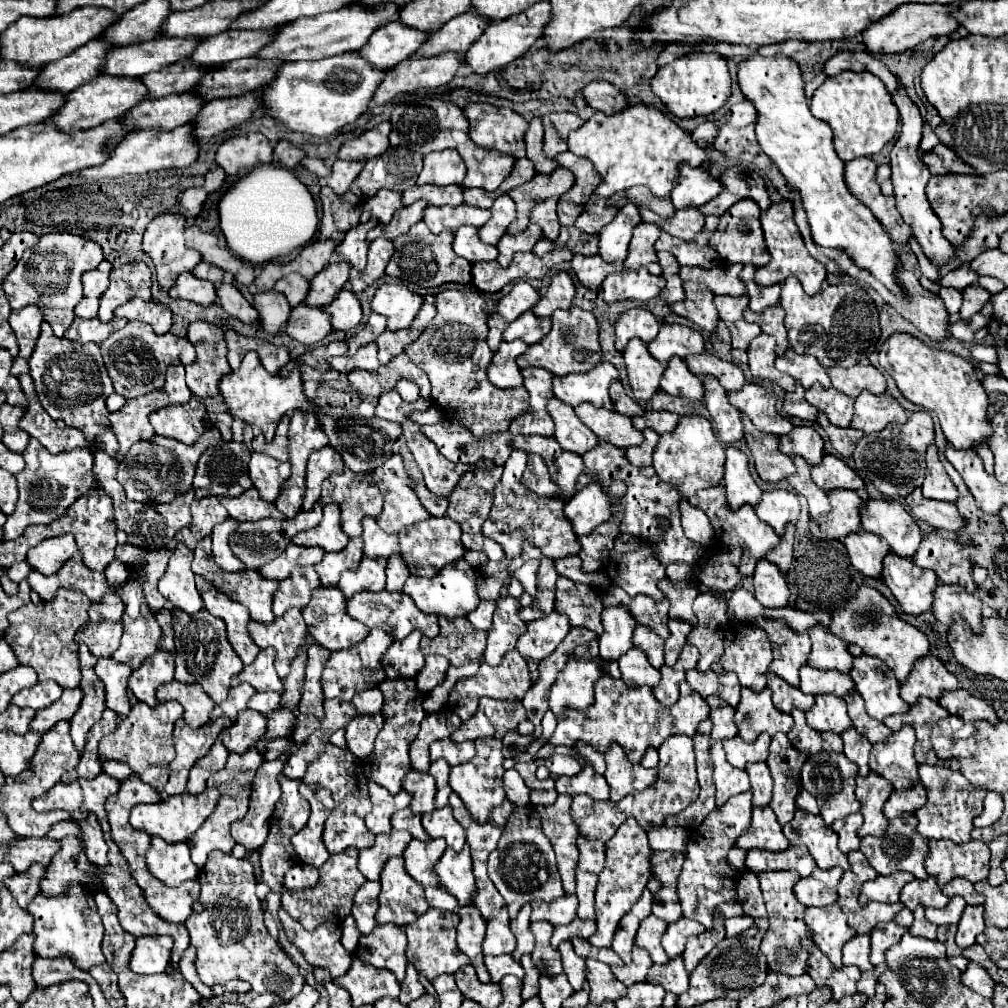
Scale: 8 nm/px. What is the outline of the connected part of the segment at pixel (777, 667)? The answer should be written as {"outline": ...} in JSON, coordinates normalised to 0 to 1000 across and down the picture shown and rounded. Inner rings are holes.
{"outline":[[[755,614],[747,616],[747,620],[759,624],[763,630],[765,646],[767,646],[767,658],[765,666],[771,668],[781,678],[793,682],[793,662],[801,658],[801,652],[805,648],[805,636],[801,628],[787,628],[779,616],[767,616],[767,614]]]}

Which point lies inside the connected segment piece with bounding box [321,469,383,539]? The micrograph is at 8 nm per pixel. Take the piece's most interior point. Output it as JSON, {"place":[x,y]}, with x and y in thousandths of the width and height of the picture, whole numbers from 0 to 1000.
{"place":[353,490]}

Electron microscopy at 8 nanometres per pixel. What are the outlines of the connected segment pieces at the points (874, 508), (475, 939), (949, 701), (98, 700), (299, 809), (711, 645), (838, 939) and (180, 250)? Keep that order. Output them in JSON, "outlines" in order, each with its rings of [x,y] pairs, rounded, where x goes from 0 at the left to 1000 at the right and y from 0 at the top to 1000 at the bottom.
{"outlines":[[[[860,495],[854,505],[854,521],[858,527],[876,533],[884,547],[904,555],[914,539],[914,525],[892,497]]],[[[455,900],[453,908],[457,910],[453,920],[453,938],[467,951],[467,957],[471,959],[475,973],[483,975],[485,965],[479,957],[479,943],[477,943],[477,936],[481,930],[481,912],[471,900]]],[[[949,684],[949,686],[945,686],[945,688],[938,688],[938,691],[934,691],[934,695],[932,695],[943,709],[945,707],[949,707],[955,715],[957,715],[957,721],[955,723],[951,723],[945,731],[947,733],[959,733],[959,731],[963,731],[965,727],[967,727],[967,717],[969,715],[973,715],[973,713],[977,713],[977,715],[991,715],[991,711],[987,709],[987,705],[985,705],[985,701],[977,695],[977,693],[973,693],[973,691],[967,691],[967,689],[963,689],[961,686],[957,686],[957,684]]],[[[86,640],[78,642],[78,656],[82,695],[70,713],[70,731],[76,745],[82,745],[88,723],[100,713],[100,707],[104,705],[104,684],[100,680],[100,674],[92,668],[92,660],[96,658],[96,654],[88,648]]],[[[283,769],[277,771],[277,777],[279,777],[279,783],[281,783],[281,789],[277,793],[277,797],[273,799],[273,805],[271,805],[271,813],[269,813],[269,826],[267,826],[267,832],[265,836],[261,838],[259,842],[259,862],[261,862],[261,876],[271,882],[271,884],[279,884],[281,882],[281,868],[291,860],[295,858],[295,848],[291,844],[291,838],[289,838],[289,830],[293,826],[297,826],[303,816],[305,816],[305,811],[307,811],[307,797],[297,789],[297,775],[291,775]]],[[[701,584],[688,598],[693,618],[686,624],[682,638],[689,640],[695,648],[691,658],[693,666],[701,666],[717,648],[717,632],[723,622],[723,614],[719,610],[719,594],[715,592],[719,592],[719,588]]],[[[826,896],[826,898],[818,898],[818,900],[801,900],[799,918],[803,918],[803,926],[805,926],[807,934],[811,936],[811,939],[832,961],[836,957],[834,955],[836,938],[850,928],[840,918],[840,912],[834,906],[832,898]]],[[[162,211],[154,215],[142,233],[142,249],[152,257],[156,267],[156,279],[160,287],[170,287],[174,283],[174,277],[182,269],[189,269],[197,259],[199,253],[191,247],[184,245],[184,215],[180,211]]]]}

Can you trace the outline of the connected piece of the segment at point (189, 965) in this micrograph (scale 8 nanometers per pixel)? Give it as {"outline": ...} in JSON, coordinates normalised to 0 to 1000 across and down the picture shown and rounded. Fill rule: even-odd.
{"outline":[[[191,938],[186,941],[186,945],[182,947],[182,951],[180,951],[178,957],[180,957],[180,967],[182,967],[182,971],[188,973],[188,975],[195,981],[195,985],[199,985],[203,991],[211,989],[209,979],[205,979],[205,977],[195,969],[195,961],[193,961],[193,941],[191,941]]]}

